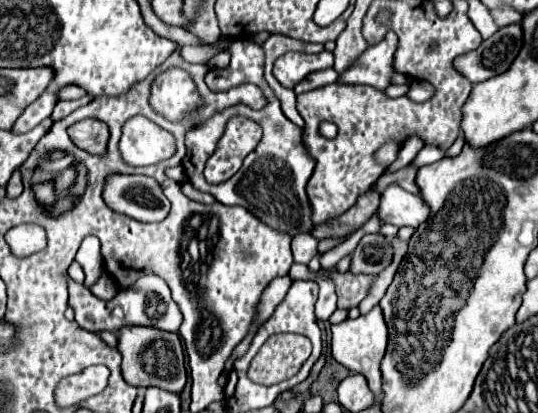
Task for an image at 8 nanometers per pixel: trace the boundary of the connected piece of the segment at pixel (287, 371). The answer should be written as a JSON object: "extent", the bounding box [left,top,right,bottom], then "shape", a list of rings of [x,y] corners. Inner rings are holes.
{"extent":[247,334,311,386],"shape":[[[273,334],[252,361],[247,375],[255,383],[271,386],[295,376],[309,358],[311,344],[299,334]]]}

